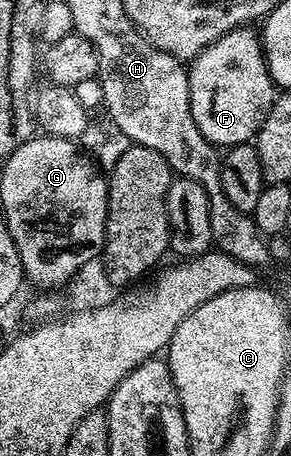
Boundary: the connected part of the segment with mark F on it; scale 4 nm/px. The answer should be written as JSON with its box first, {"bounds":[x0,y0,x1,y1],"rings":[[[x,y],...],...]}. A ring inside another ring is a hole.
{"bounds":[187,28,275,148],"rings":[[[242,28],[227,32],[188,63],[187,69],[191,116],[195,116],[201,135],[218,148],[252,143],[275,101],[273,77],[265,63],[258,31]]]}

